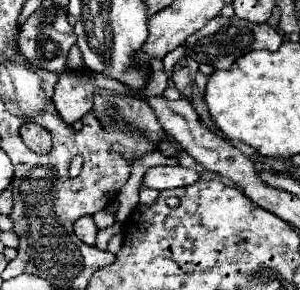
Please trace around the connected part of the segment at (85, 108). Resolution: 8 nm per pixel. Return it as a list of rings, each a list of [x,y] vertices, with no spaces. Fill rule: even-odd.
[[[64,72],[59,75],[53,93],[53,105],[61,119],[69,125],[73,125],[77,119],[82,119],[93,107],[93,93],[96,89],[121,91],[129,97],[134,97],[121,81],[115,81],[102,74]]]

